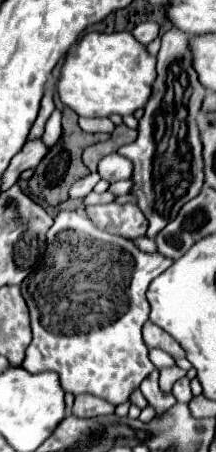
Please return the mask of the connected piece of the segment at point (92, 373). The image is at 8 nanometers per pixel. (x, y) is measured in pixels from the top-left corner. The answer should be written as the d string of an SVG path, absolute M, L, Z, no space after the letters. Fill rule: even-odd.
M61 211L55 217L55 223L47 233L47 243L49 255L45 253L43 257L47 263L43 263L21 283L33 329L33 341L27 349L23 369L31 373L55 371L61 377L61 387L75 395L91 393L111 401L113 405L127 403L141 381L155 371L141 333L145 321L149 319L145 291L149 283L173 261L161 253L143 253L131 239L93 227L91 221L77 211Z

